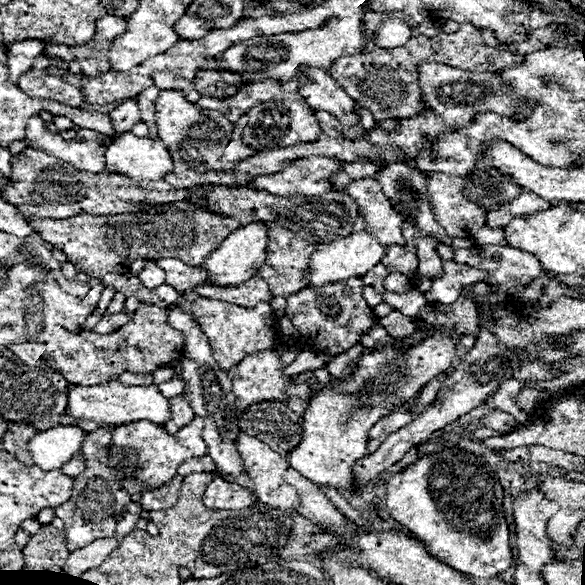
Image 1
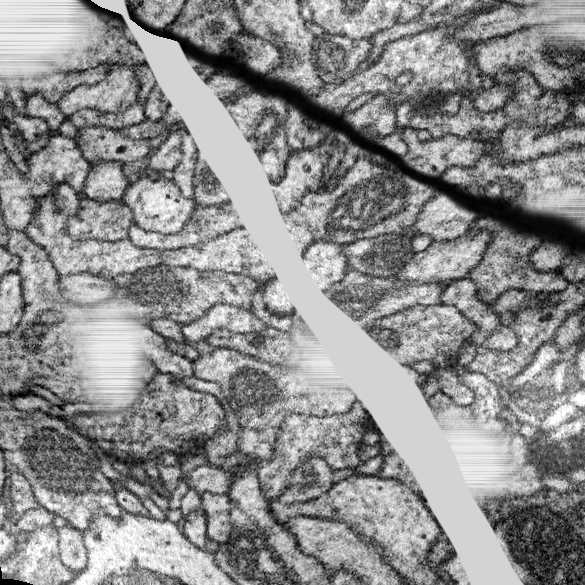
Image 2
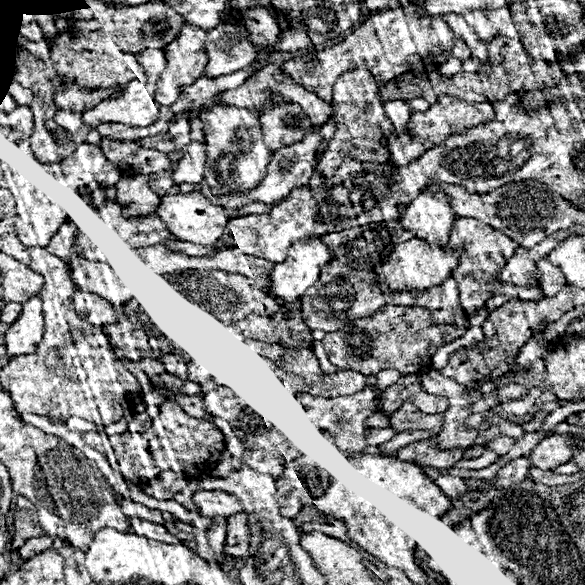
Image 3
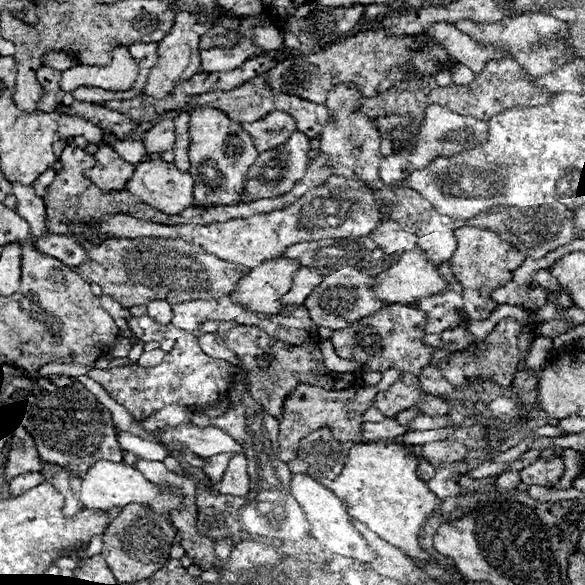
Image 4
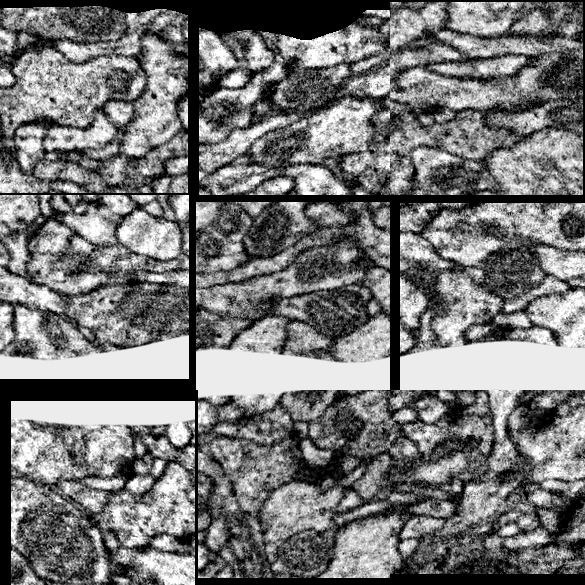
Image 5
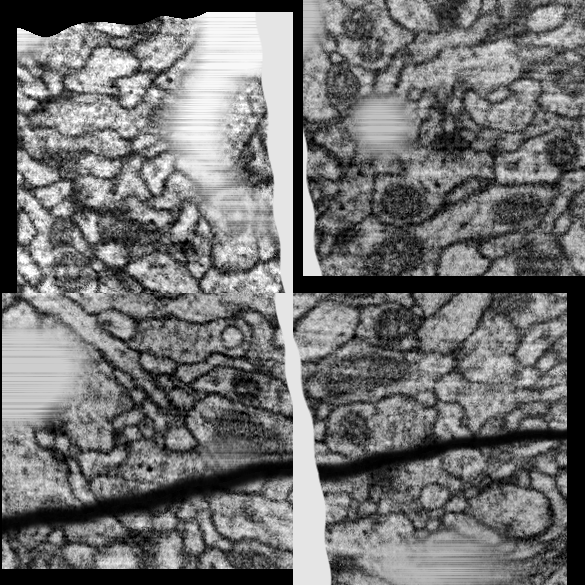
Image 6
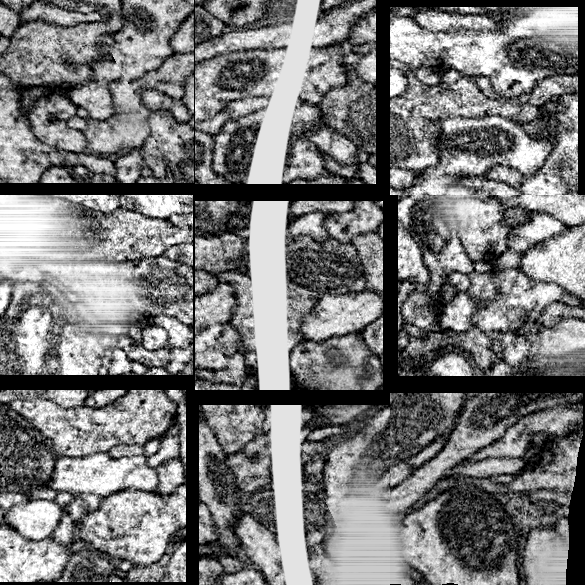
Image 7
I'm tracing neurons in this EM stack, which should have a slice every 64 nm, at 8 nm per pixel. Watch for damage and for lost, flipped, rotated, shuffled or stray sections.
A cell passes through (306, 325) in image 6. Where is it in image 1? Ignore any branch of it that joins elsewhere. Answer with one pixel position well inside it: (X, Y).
(244, 253)

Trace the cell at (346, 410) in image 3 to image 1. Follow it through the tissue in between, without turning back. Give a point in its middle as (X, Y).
(260, 377)

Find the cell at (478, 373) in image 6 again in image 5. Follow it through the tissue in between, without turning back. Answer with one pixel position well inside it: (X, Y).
(462, 303)

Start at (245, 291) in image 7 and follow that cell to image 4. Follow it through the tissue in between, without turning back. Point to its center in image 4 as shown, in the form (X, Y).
(347, 294)

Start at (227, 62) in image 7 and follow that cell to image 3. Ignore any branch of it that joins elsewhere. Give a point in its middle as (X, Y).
(390, 43)

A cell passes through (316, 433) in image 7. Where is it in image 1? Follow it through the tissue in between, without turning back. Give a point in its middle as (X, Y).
(324, 378)

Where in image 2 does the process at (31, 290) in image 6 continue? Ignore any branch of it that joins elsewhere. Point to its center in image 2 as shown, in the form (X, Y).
(55, 348)

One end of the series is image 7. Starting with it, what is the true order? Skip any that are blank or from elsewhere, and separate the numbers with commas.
7, 1, 5, 4, 3, 2, 6

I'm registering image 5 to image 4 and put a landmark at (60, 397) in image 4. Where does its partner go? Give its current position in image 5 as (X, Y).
(49, 518)

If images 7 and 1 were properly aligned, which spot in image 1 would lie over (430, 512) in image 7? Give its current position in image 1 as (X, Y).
(418, 468)

